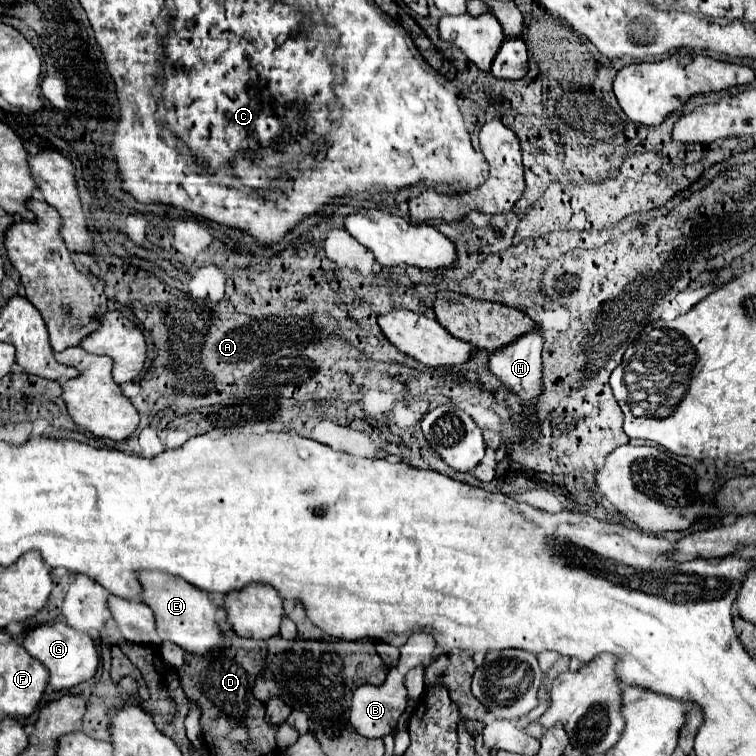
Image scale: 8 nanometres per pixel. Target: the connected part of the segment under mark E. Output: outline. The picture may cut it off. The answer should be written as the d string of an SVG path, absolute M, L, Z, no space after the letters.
M141 570L137 574L141 584L141 602L145 602L155 614L155 626L163 640L169 640L181 646L191 654L205 654L213 648L215 642L223 638L221 630L215 624L217 606L207 598L205 592L197 590L183 578L171 576L161 570Z

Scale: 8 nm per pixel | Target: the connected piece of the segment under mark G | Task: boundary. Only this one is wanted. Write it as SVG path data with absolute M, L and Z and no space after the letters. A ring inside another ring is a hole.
M47 622L31 628L23 638L23 648L49 670L49 686L55 690L69 690L85 680L91 680L99 666L97 644L83 632L65 622Z

